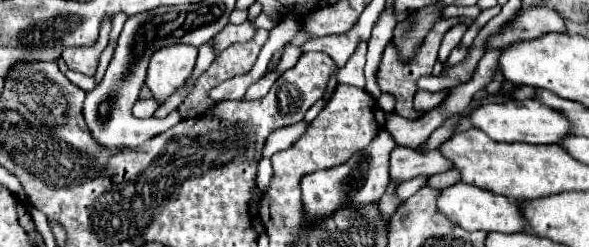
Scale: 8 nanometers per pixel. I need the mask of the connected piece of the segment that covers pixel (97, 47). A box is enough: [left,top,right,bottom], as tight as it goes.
[61,19,111,75]

